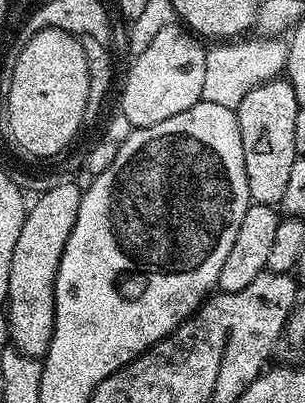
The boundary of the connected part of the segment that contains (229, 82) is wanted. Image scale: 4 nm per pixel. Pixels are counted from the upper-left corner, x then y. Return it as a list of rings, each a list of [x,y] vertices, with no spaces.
[[[279,36],[256,37],[249,41],[245,38],[217,44],[207,52],[202,100],[235,110],[250,90],[267,80],[276,79],[286,69],[289,42]]]

